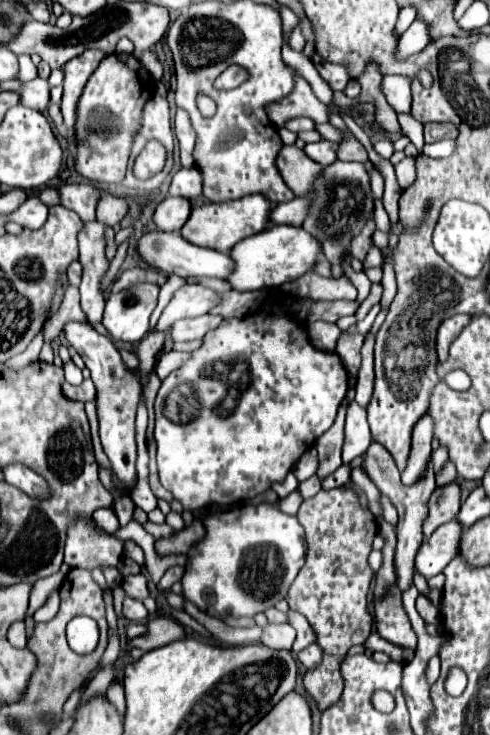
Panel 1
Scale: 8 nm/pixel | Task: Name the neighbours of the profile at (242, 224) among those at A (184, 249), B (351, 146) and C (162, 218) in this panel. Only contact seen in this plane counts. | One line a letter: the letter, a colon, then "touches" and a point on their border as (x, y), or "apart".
A: touches (201, 245)
B: apart
C: touches (187, 219)

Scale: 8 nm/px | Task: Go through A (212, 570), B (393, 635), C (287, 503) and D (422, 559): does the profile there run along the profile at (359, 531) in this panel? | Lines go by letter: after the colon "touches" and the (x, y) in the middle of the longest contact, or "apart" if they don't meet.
A: touches (304, 532)
B: touches (373, 616)
C: touches (298, 508)
D: apart

